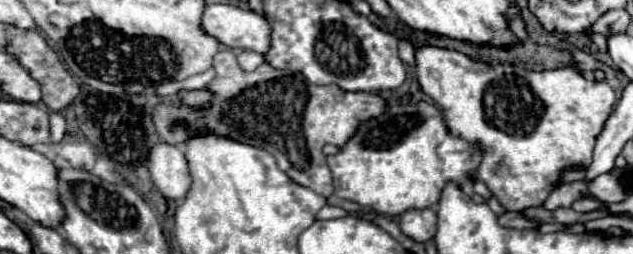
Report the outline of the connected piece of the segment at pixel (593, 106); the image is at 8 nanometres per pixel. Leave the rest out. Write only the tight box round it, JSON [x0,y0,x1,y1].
[416,46,616,212]

